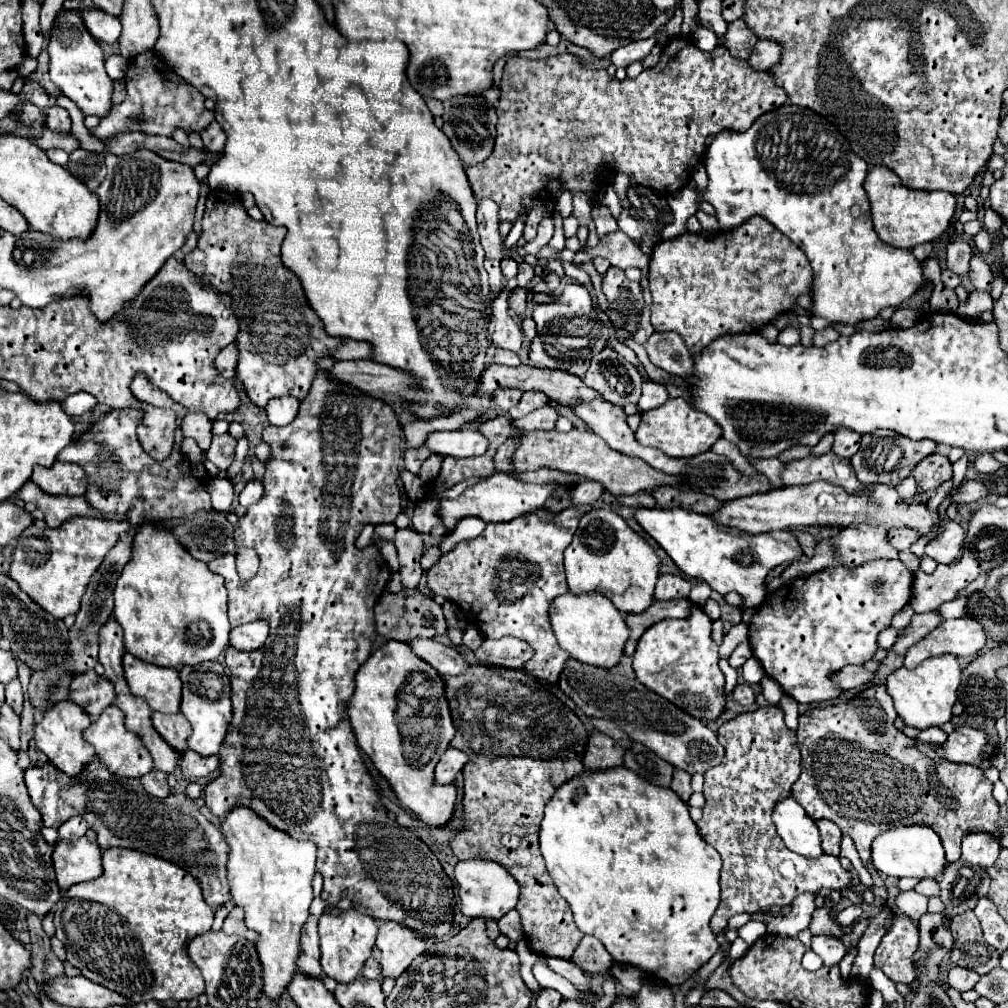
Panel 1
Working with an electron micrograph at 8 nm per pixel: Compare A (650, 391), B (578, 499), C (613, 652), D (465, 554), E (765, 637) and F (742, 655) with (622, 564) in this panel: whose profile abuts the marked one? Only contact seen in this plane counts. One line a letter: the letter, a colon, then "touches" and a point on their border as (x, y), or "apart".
A: apart
B: apart
C: touches (604, 596)
D: touches (564, 565)
E: apart
F: apart

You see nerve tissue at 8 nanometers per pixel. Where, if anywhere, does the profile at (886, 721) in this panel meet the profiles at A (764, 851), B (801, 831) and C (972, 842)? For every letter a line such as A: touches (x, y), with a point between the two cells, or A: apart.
A: touches (800, 763)
B: touches (802, 807)
C: touches (974, 832)

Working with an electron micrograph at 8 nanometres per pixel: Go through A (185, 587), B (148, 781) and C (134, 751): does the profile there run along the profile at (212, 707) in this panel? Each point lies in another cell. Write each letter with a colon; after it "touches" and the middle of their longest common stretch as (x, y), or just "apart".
A: touches (191, 664)
B: apart
C: apart

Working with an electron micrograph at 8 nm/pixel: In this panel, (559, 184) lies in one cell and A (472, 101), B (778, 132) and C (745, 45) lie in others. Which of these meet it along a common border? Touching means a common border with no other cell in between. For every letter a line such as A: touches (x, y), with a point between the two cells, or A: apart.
A: touches (493, 142)
B: touches (752, 123)
C: touches (733, 55)

